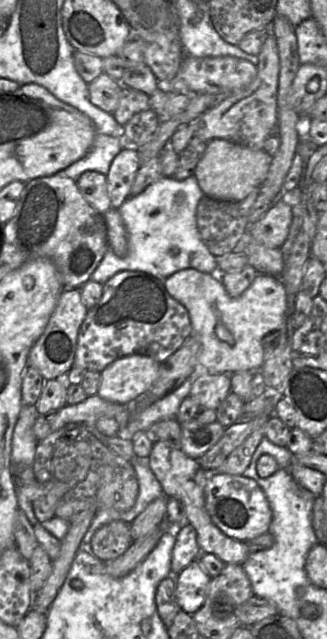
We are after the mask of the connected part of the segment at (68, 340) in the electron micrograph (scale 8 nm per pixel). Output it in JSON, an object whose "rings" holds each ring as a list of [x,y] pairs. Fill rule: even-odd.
{"rings":[[[64,288],[43,333],[31,347],[28,356],[29,365],[36,368],[45,380],[64,378],[73,367],[79,329],[87,312],[80,289]]]}

